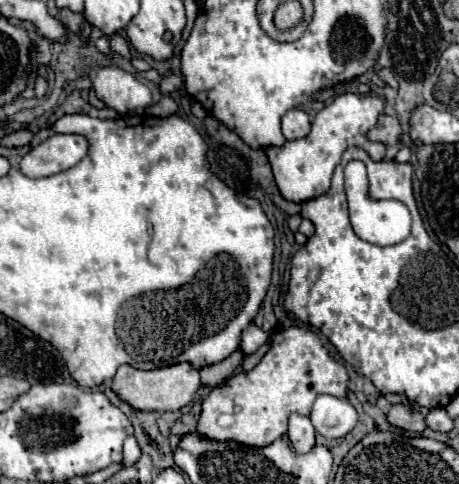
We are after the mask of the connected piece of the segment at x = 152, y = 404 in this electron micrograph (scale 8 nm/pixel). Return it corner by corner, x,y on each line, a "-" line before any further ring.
122,364
112,380
112,390
120,400
142,412
174,412
190,404
196,390
200,388
200,374
192,364
174,364
156,370
136,370
128,364

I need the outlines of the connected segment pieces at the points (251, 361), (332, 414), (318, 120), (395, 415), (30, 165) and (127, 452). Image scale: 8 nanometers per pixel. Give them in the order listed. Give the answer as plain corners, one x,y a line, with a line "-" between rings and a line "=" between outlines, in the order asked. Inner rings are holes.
264,344
264,346
260,346
254,354
246,356
246,358
244,358
244,362
242,362
242,368
244,368
244,370
252,370
252,368
262,360
262,356
268,352
268,348
270,348
270,344
=
318,396
310,412
310,422
318,434
332,440
346,436
356,426
358,414
346,398
=
341,94
332,104
328,104
324,110
316,114
308,136
286,142
284,146
270,146
266,154
272,164
274,178
282,196
290,202
306,202
328,192
332,172
336,164
340,164
342,152
346,148
362,148
370,154
372,160
380,162
384,158
386,146
380,142
364,140
364,136
368,128
376,126
376,116
380,116
382,110
384,102
377,95
=
396,404
390,408
390,412
386,414
388,422
396,428
402,430
410,430
410,432
422,432
426,428
424,416
422,412
418,412
416,408
410,408
408,404
=
54,134
36,148
32,148
20,162
20,170
30,176
30,178
42,178
42,176
52,176
62,170
68,170
76,166
88,152
88,140
80,140
76,134
=
128,436
123,445
122,464
124,466
134,464
134,462
140,458
140,454
142,454
142,452
140,452
140,446
138,446
136,438
134,438
134,436

